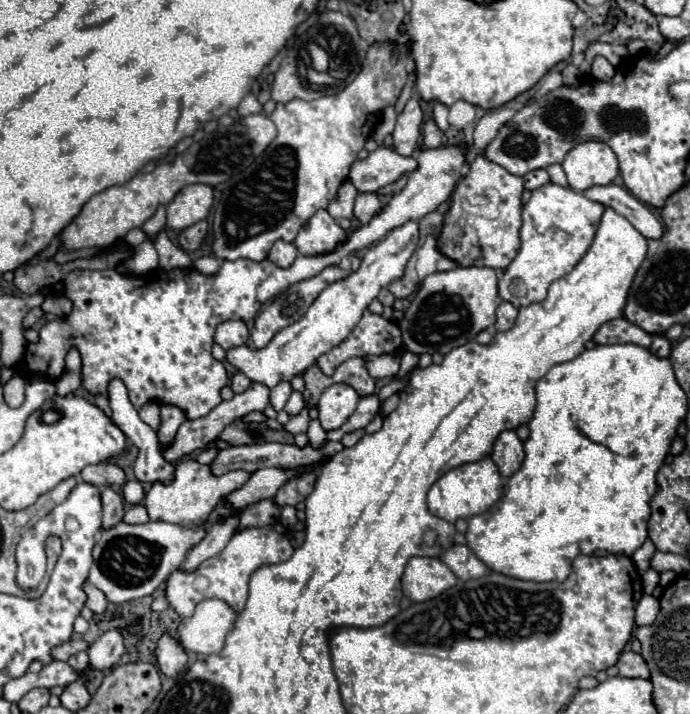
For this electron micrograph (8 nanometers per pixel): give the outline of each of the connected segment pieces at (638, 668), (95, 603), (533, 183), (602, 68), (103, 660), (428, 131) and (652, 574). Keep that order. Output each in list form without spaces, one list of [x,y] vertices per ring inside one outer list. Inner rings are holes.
[[[624,651],[620,655],[616,667],[620,669],[620,677],[644,677],[644,679],[650,677],[646,661],[642,659],[642,655],[638,655],[634,651]]]
[[[88,581],[82,585],[82,589],[84,589],[84,593],[86,593],[86,607],[92,609],[92,611],[98,613],[98,615],[104,613],[104,611],[106,611],[106,605],[108,605],[104,593],[98,591],[94,585],[90,585]]]
[[[538,169],[538,171],[530,171],[530,173],[526,173],[524,175],[524,181],[526,181],[526,189],[536,189],[536,187],[540,187],[540,185],[546,185],[548,181],[550,181],[550,177],[548,177],[548,173],[546,173],[546,169]]]
[[[602,55],[594,57],[594,61],[592,61],[592,77],[596,77],[596,79],[612,79],[614,71],[616,69],[608,63],[606,57],[602,57]]]
[[[112,629],[98,637],[90,647],[88,647],[88,657],[90,657],[90,671],[104,671],[112,669],[118,665],[120,657],[124,655],[124,637],[120,629]]]
[[[434,121],[424,123],[424,149],[440,147],[442,145],[442,137],[444,137],[444,133],[436,127]]]
[[[648,569],[644,575],[642,575],[642,585],[644,585],[644,593],[652,593],[654,587],[658,585],[660,581],[660,575],[654,571],[654,569]]]

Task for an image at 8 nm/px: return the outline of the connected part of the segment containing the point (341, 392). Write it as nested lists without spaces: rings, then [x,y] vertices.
[[[336,383],[328,387],[318,401],[318,421],[324,431],[338,429],[356,409],[358,395],[352,387],[344,383]]]

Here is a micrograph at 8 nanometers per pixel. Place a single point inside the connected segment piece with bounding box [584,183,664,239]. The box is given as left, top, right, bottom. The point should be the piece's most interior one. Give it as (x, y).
(624, 202)

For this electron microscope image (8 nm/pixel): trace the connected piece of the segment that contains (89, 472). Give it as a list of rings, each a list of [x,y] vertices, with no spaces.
[[[98,463],[98,465],[88,465],[82,469],[82,479],[86,483],[92,483],[96,487],[106,487],[106,485],[112,485],[112,483],[118,483],[118,485],[124,485],[126,483],[126,473],[120,465],[116,463]]]

